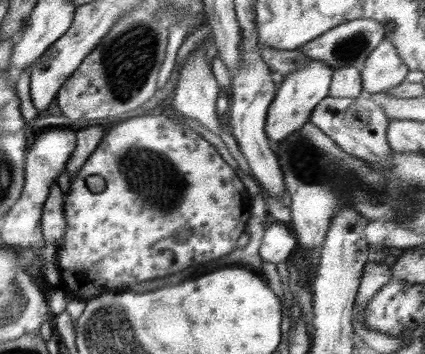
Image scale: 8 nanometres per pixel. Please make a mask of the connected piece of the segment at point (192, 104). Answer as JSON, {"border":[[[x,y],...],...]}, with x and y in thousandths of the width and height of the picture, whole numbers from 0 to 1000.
{"border":[[[473,127],[452,150],[454,164],[438,169],[438,178],[421,198],[419,229],[414,229],[409,271],[405,271],[405,291],[400,297],[398,319],[421,331],[447,331],[447,336],[461,336],[475,359],[499,376],[508,376],[522,390],[522,398],[532,404],[536,427],[548,438],[551,449],[560,458],[562,477],[567,477],[579,494],[595,500],[593,480],[565,427],[555,390],[541,376],[532,376],[518,356],[513,342],[515,325],[511,322],[511,280],[515,271],[518,243],[506,226],[499,206],[494,178],[485,175],[480,155],[480,138],[471,136]]]}

